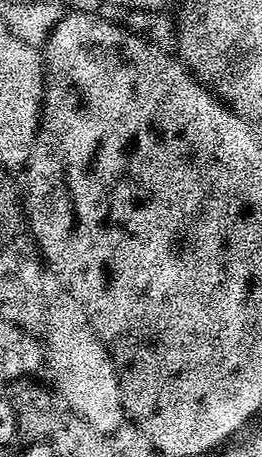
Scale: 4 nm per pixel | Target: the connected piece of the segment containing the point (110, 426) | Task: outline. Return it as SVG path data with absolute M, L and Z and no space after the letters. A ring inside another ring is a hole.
M60 290L59 296L50 300L47 308L47 322L45 324L45 347L49 352L49 363L59 370L59 379L63 382L63 395L72 412L80 415L85 421L98 429L102 435L114 437L125 426L125 410L123 407L123 384L119 374L119 368L115 362L115 356L100 339L95 327L91 324L89 313L83 302L70 291Z

